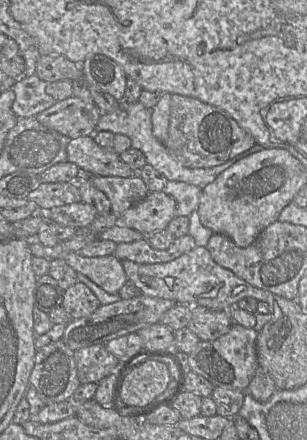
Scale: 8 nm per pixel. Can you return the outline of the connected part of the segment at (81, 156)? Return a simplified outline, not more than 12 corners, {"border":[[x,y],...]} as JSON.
{"border":[[91,135],[70,140],[67,161],[87,176],[134,176]]}

